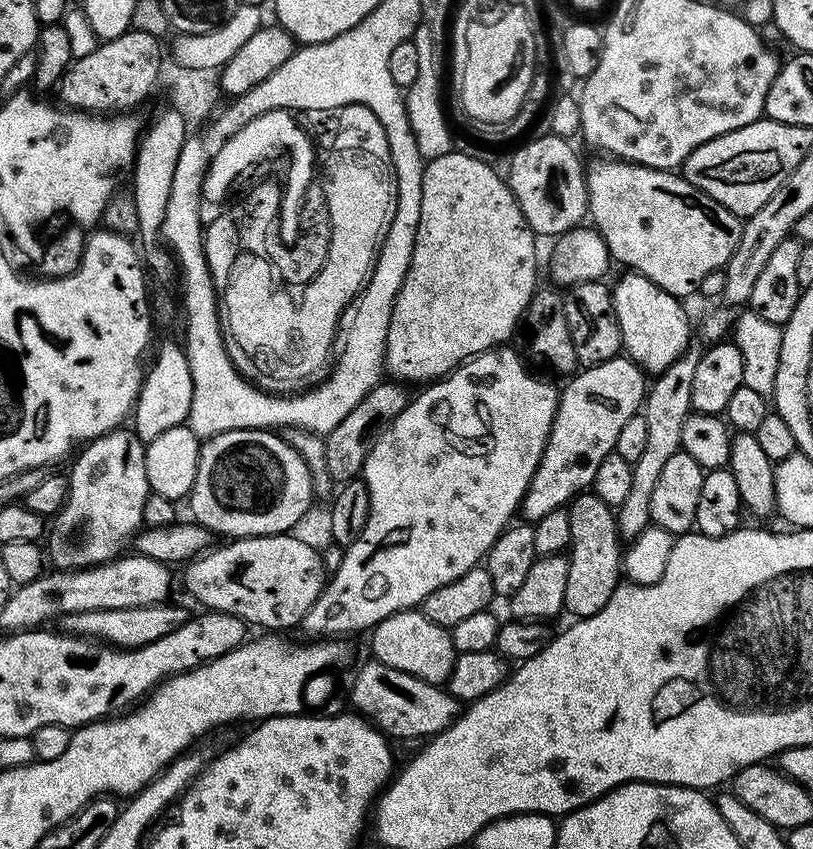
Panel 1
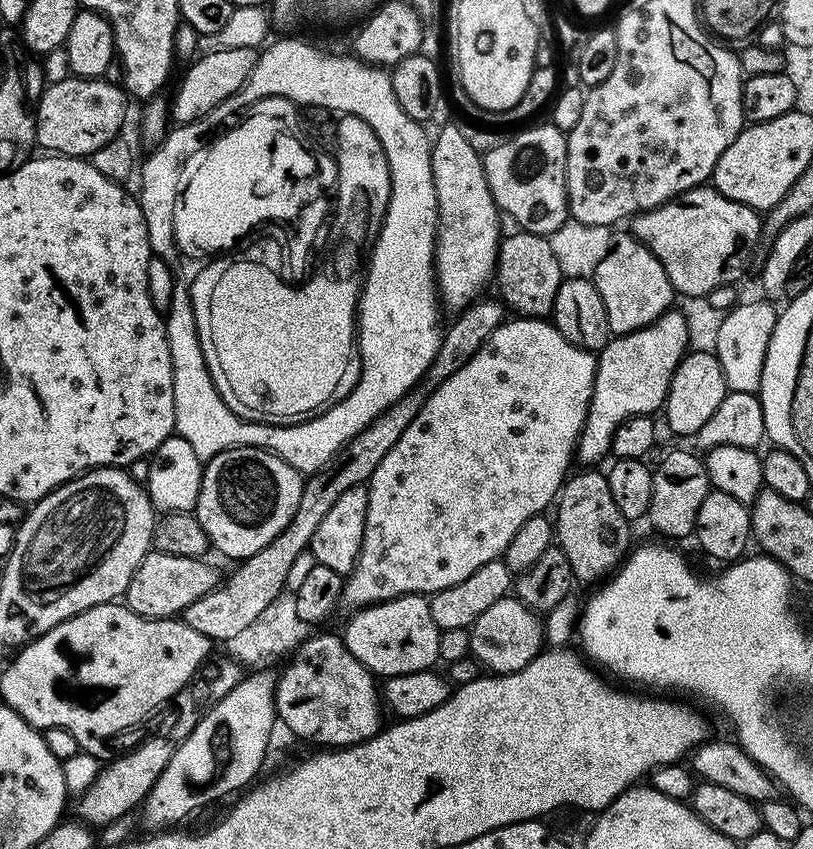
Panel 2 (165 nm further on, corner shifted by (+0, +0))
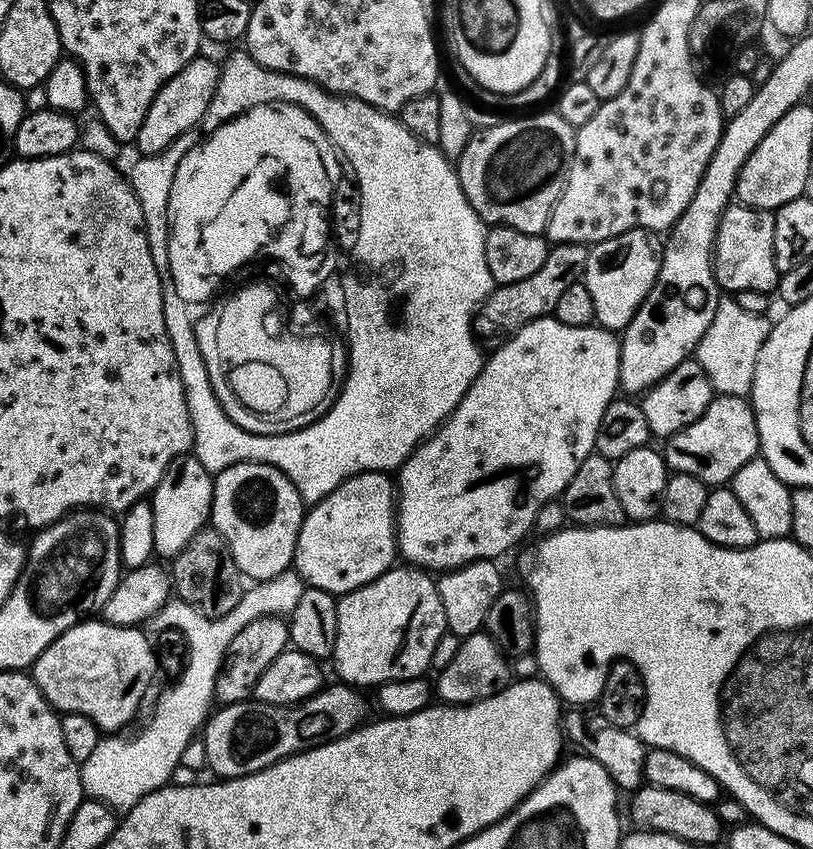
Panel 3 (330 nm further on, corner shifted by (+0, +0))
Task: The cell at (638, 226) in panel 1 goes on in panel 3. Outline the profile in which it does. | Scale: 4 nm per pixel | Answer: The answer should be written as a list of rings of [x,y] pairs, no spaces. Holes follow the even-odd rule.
[[[739,202],[729,203],[724,209],[716,231],[716,247],[712,249],[712,269],[725,293],[758,290],[769,294],[777,291],[778,273],[774,262],[774,215],[763,208],[751,208]]]

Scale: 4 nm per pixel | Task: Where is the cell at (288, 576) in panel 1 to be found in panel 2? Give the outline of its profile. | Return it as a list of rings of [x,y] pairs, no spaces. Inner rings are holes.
[[[155,550],[148,552],[131,578],[124,600],[132,612],[148,619],[167,619],[183,613],[186,606],[217,587],[220,577],[205,559],[182,558]]]

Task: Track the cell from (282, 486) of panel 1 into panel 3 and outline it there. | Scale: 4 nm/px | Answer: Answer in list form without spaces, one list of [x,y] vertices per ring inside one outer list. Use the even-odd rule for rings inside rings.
[[[232,464],[226,470],[215,473],[212,481],[211,527],[216,528],[226,538],[241,577],[252,582],[269,580],[293,567],[292,559],[296,553],[305,511],[304,499],[298,494],[296,487],[277,468],[269,464]]]

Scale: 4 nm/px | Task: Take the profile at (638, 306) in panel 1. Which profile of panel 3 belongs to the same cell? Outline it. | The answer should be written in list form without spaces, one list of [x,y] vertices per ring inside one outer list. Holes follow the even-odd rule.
[[[631,228],[614,238],[591,245],[586,258],[583,283],[594,301],[595,323],[609,330],[623,330],[634,318],[638,306],[650,294],[660,269],[662,240],[647,228]]]

